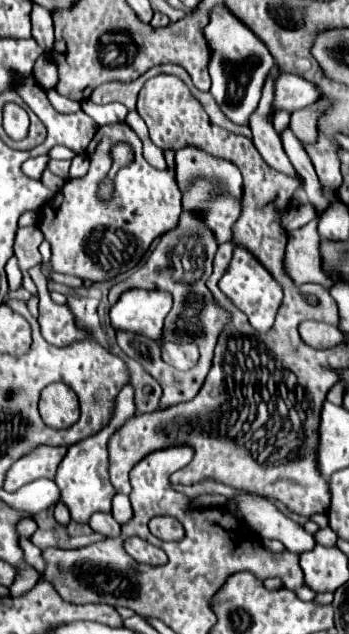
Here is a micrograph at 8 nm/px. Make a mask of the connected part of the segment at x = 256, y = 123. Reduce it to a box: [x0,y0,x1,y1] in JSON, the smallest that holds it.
[249,71,297,175]

